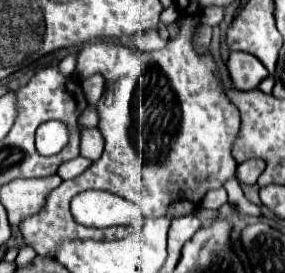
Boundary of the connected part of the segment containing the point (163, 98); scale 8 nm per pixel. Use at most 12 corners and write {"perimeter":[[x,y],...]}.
{"perimeter":[[185,17],[163,51],[83,45],[105,151],[21,223],[37,255],[121,239],[69,203],[191,215],[235,177],[239,111]]}

